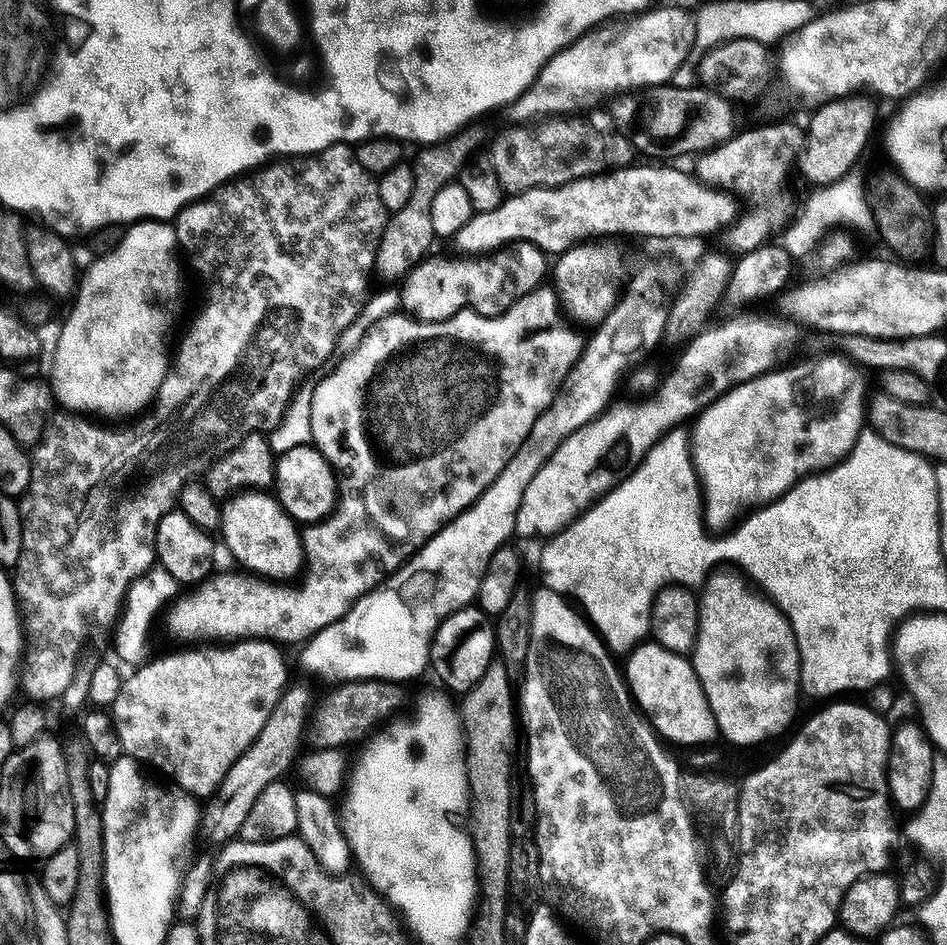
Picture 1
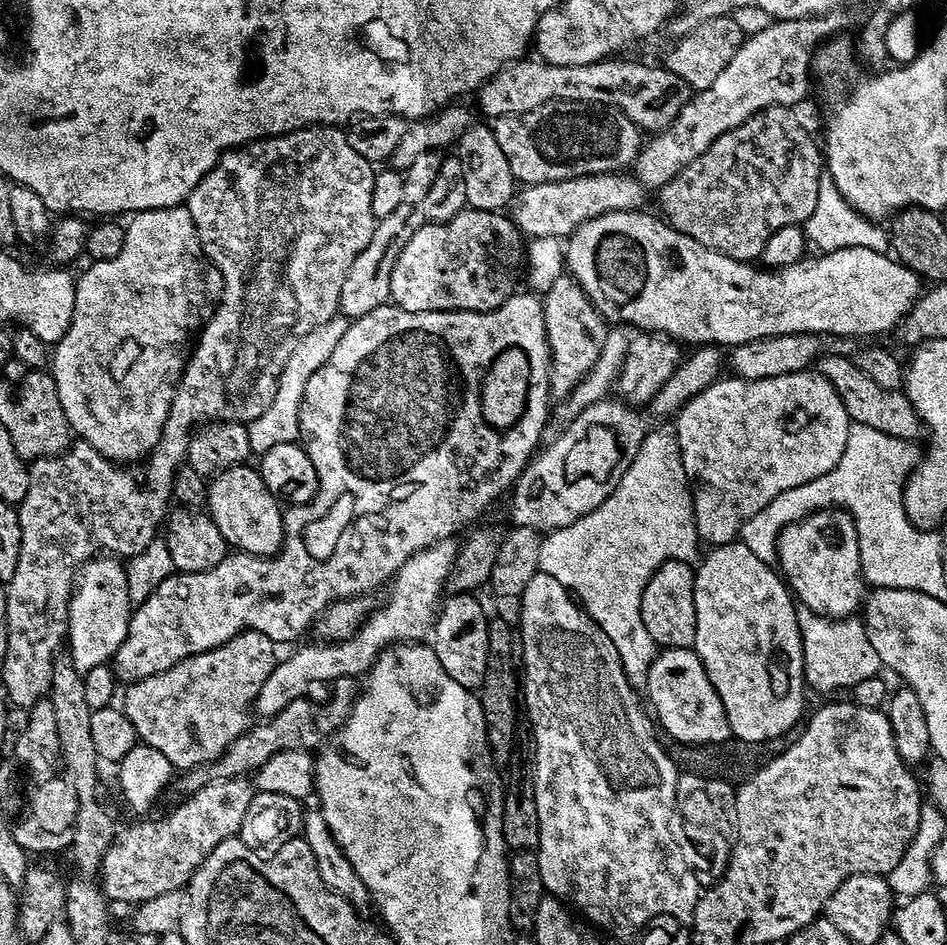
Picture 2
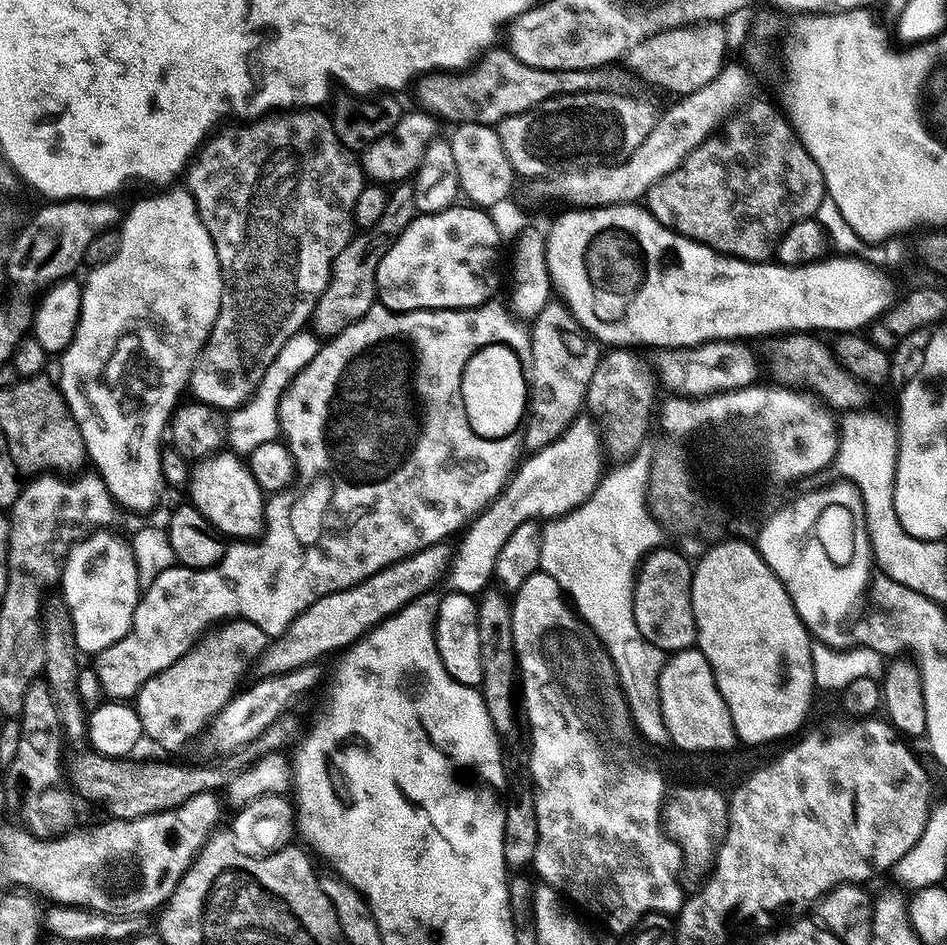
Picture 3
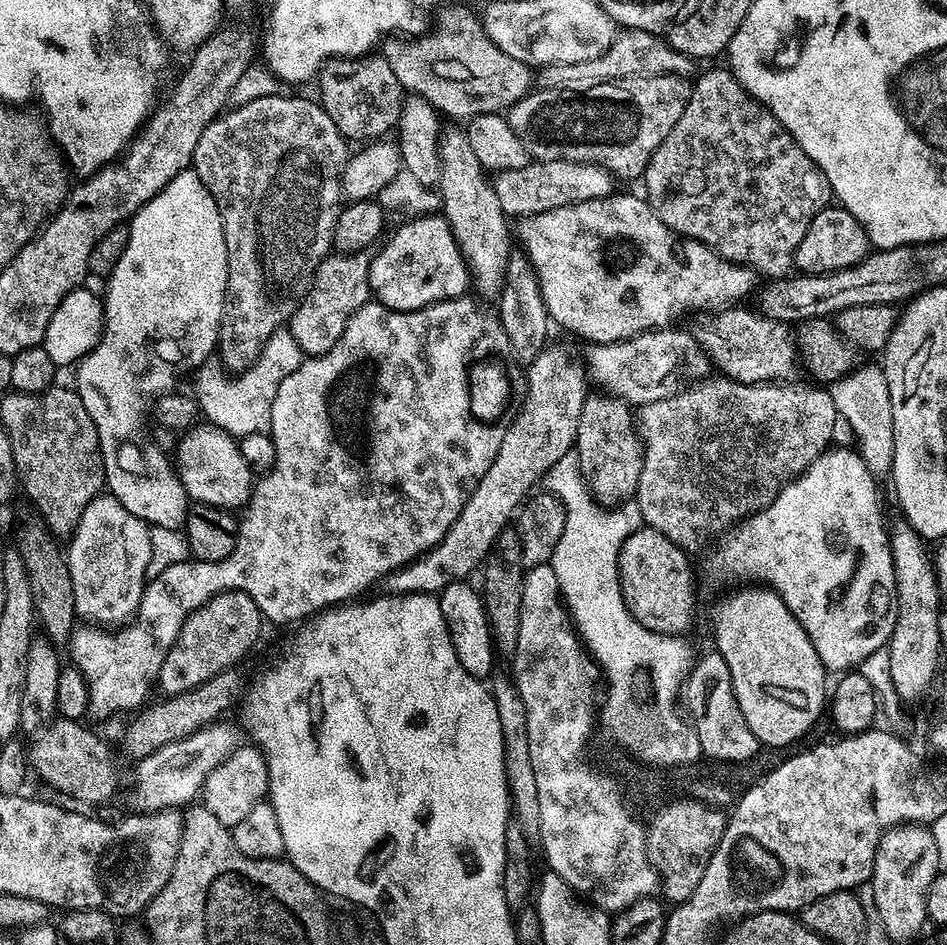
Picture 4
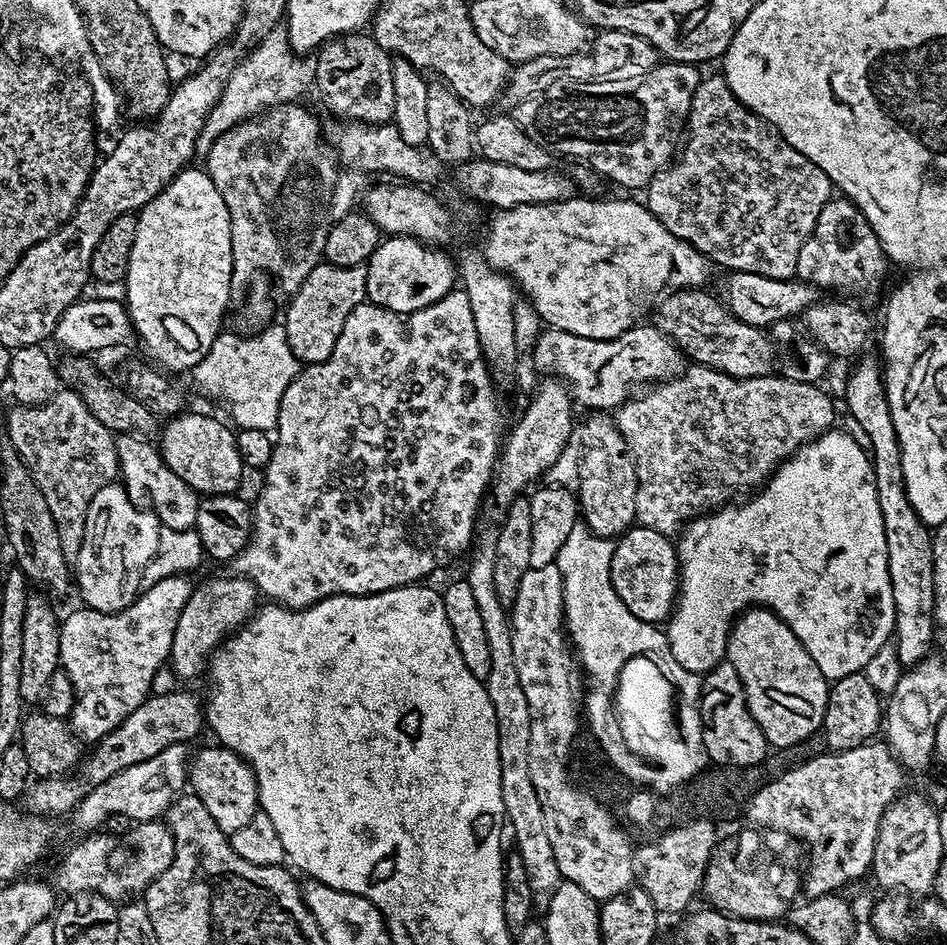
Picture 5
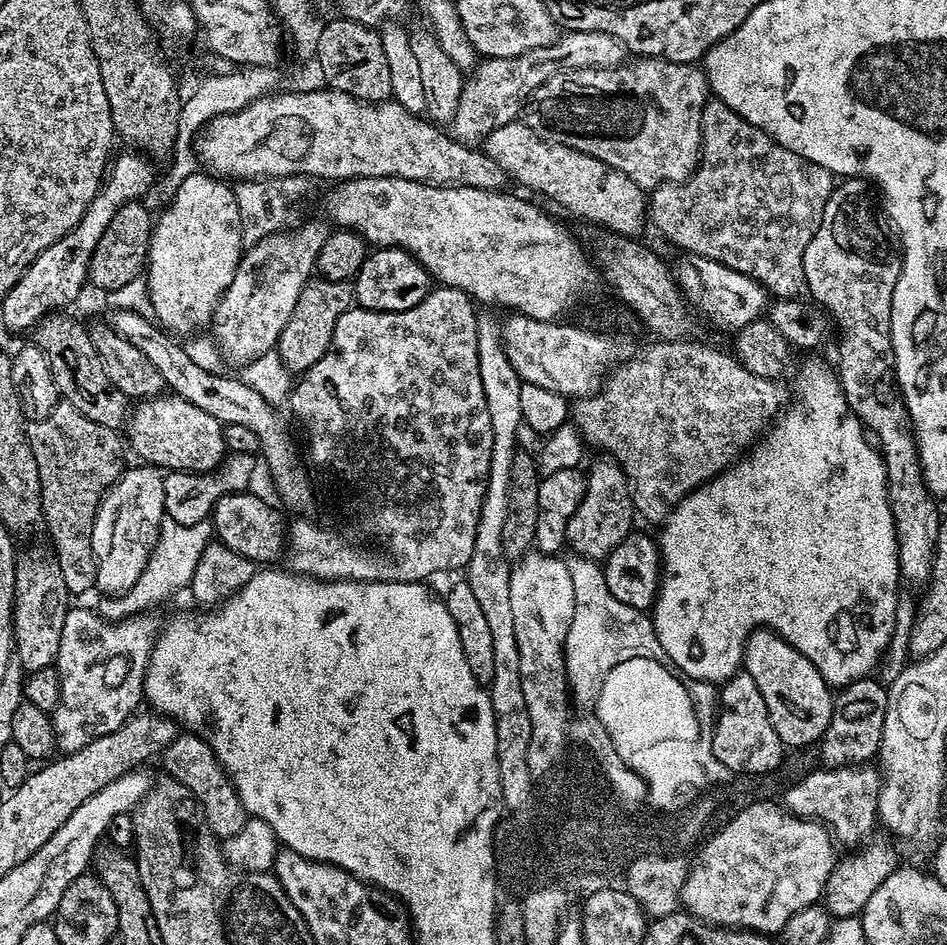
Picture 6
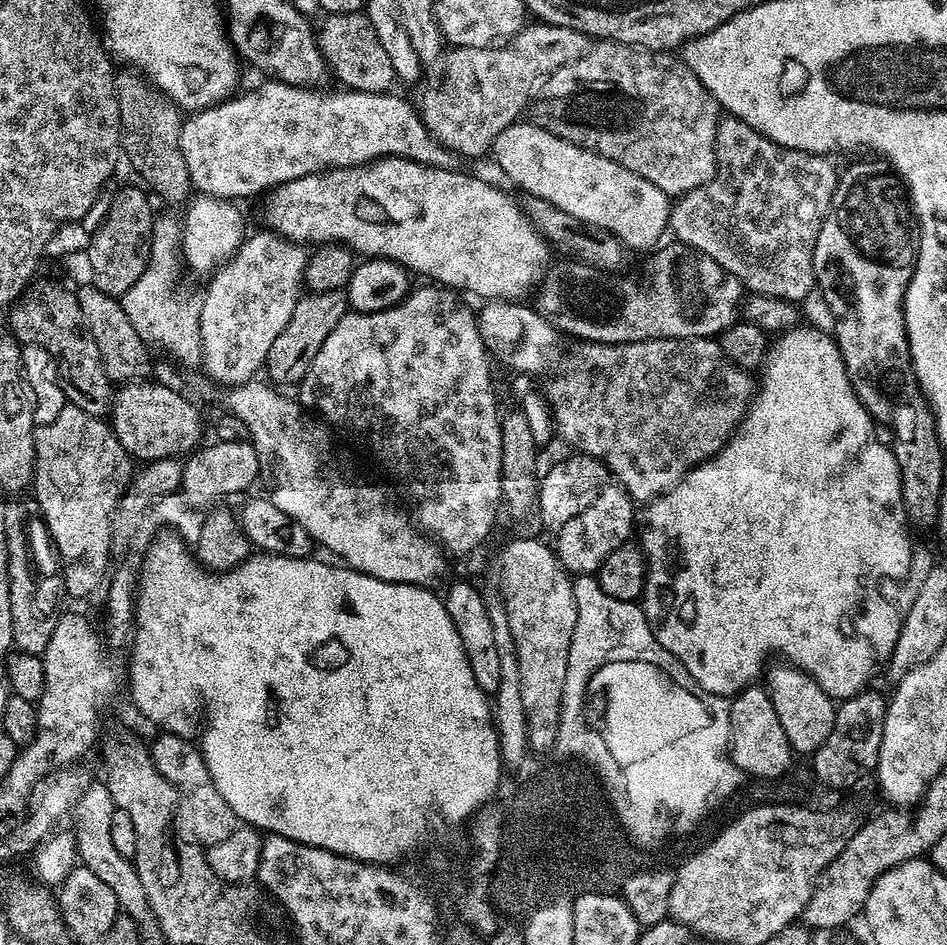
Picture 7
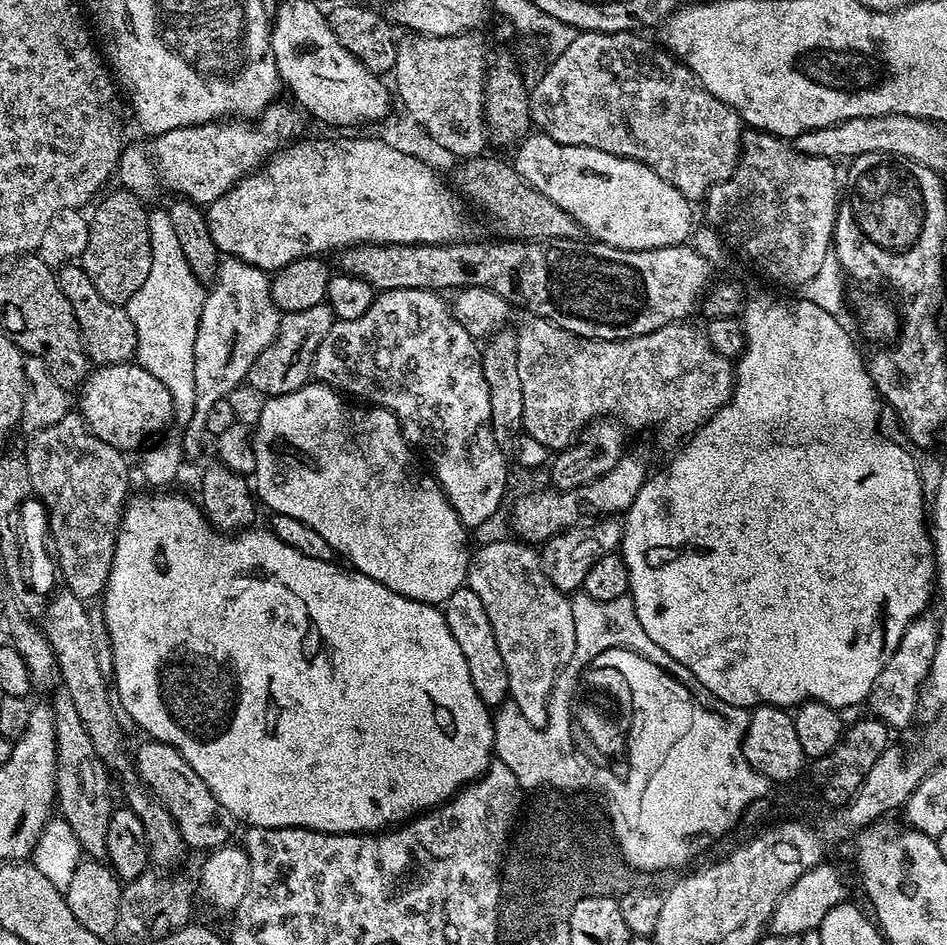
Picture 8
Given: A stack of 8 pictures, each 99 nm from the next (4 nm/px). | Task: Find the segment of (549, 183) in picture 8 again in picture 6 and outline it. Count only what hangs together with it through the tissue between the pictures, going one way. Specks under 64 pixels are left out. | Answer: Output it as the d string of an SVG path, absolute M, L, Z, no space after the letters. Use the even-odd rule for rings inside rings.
M523 122L498 126L498 130L485 138L482 150L502 166L509 181L517 180L522 187L569 208L574 215L593 220L601 229L632 238L646 224L645 189L626 178L626 174L607 168L590 154L538 138L538 134Z

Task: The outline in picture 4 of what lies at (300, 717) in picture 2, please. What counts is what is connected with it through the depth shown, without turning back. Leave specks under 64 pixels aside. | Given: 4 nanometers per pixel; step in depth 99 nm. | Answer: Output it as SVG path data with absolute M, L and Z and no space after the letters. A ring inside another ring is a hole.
M57 718L52 721L51 724L48 725L47 728L35 739L37 740L33 745L30 746L30 766L31 769L36 773L36 771L40 774L41 778L45 780L46 783L49 784L50 787L53 788L56 792L61 792L64 796L69 796L72 800L81 800L84 804L89 804L89 806L95 806L98 804L102 804L113 799L112 796L116 792L116 787L120 784L120 772L116 769L116 760L112 757L112 748L113 745L109 743L108 740L104 738L103 735L99 731L91 732L88 728L83 728L85 725L78 720L65 720L63 718Z

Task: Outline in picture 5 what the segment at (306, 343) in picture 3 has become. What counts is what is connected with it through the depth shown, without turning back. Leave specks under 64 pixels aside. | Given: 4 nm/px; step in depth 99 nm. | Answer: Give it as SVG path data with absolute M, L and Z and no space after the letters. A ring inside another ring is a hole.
M276 322L249 340L239 340L228 330L221 331L202 362L194 365L194 373L197 384L206 395L221 396L226 403L232 404L233 414L241 416L240 428L271 433L278 422L282 394L286 394L286 386L290 386L301 367L300 361L294 358L294 350L290 350L290 342L286 342L283 323Z

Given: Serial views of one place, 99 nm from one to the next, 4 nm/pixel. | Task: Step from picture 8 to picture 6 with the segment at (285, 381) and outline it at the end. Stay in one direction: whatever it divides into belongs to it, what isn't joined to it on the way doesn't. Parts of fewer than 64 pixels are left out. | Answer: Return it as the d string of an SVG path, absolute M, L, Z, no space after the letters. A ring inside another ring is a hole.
M323 278L309 280L298 294L294 312L290 314L274 347L289 372L302 374L310 366L314 366L314 362L318 362L322 354L326 354L334 338L334 326L338 326L338 318L342 318L342 314L346 314L353 304L354 288L349 281L334 282Z

